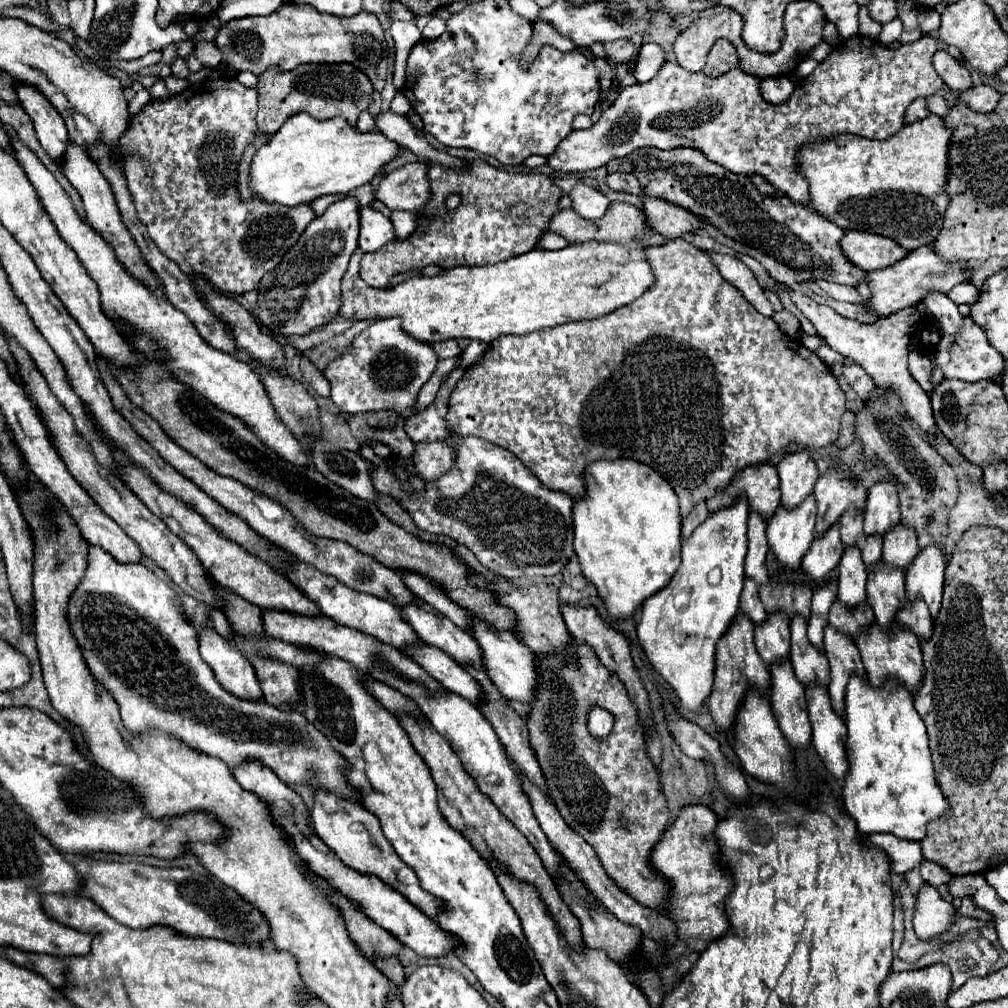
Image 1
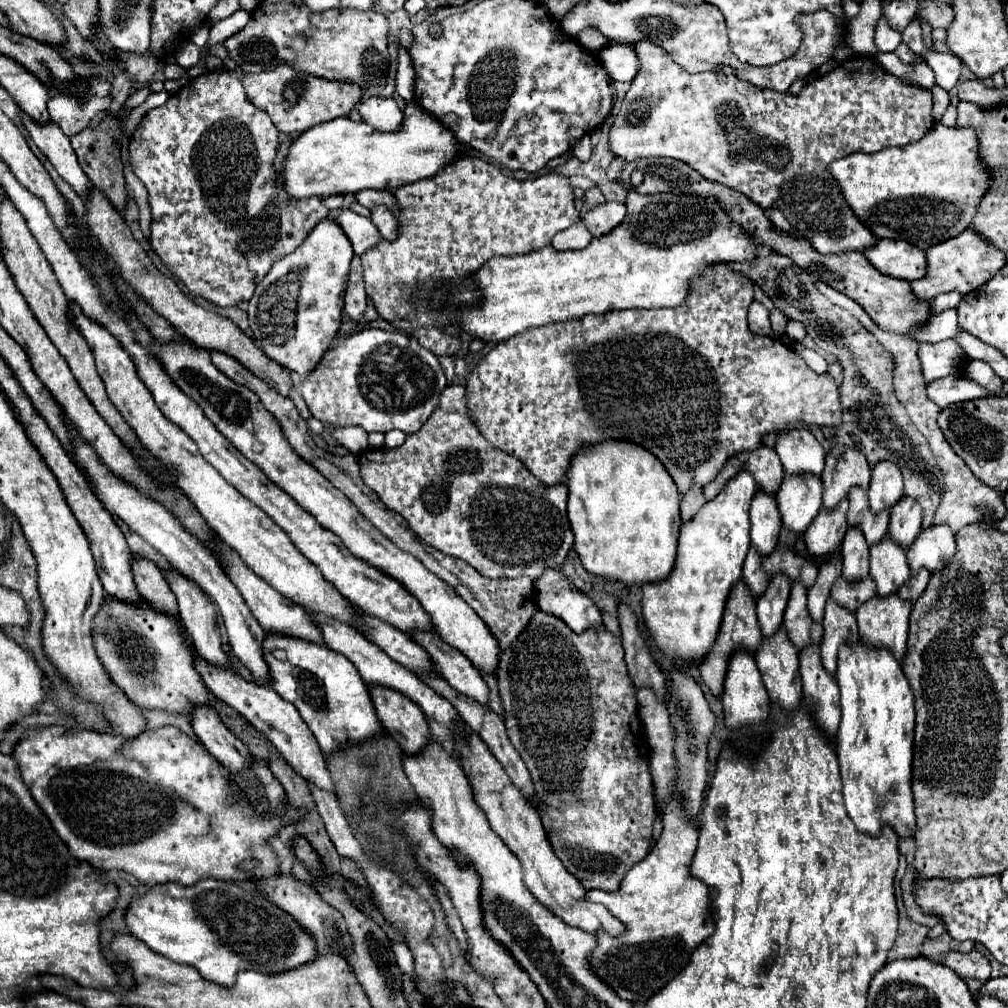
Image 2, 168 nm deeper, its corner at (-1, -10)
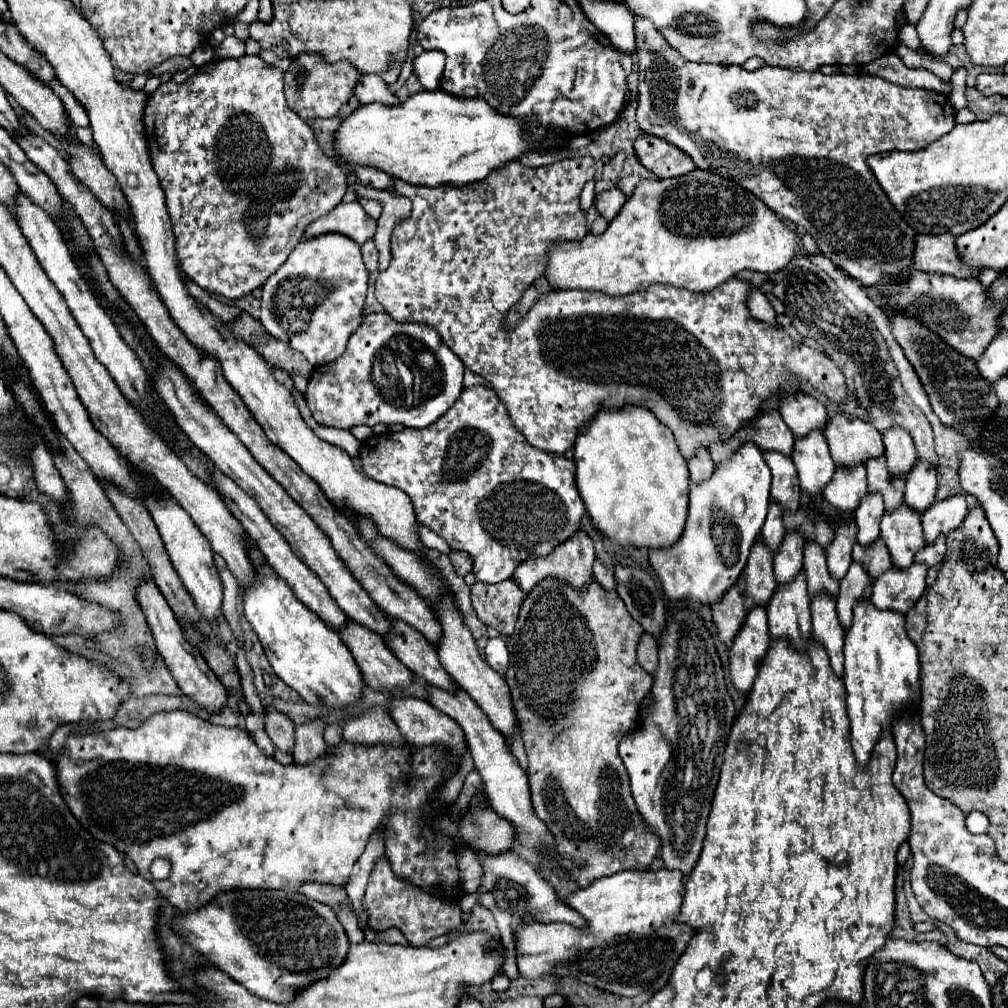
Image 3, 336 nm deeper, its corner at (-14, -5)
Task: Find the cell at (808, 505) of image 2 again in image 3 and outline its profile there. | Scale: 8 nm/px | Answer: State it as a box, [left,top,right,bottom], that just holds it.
[793,431,835,497]

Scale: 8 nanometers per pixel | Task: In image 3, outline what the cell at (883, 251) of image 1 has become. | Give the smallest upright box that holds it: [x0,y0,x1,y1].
[915,235,983,279]

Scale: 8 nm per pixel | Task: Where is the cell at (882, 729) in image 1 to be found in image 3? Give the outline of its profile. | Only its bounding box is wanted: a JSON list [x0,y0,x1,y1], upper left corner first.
[845,601,919,763]

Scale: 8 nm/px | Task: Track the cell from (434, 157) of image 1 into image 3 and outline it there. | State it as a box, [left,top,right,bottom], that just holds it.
[355,73,399,105]

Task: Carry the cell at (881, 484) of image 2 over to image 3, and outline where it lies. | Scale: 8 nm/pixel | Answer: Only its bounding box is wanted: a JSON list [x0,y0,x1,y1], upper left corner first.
[883,425,917,475]

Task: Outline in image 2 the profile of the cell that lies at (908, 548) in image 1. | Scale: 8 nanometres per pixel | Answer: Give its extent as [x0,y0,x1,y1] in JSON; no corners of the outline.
[888,496,922,550]

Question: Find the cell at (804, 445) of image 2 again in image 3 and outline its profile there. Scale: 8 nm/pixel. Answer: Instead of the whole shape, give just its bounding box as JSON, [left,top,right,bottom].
[779,389,827,437]

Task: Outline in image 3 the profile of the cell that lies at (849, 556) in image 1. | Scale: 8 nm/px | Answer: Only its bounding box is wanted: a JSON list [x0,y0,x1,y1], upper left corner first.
[855,493,885,545]

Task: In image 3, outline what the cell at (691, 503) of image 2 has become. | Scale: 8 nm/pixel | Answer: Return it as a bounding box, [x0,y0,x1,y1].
[687,447,713,483]

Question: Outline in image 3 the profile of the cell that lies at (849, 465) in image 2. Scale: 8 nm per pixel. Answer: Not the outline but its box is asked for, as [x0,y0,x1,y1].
[825,413,883,467]

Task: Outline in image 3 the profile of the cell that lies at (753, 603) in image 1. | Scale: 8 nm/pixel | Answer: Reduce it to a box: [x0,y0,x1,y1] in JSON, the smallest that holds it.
[761,501,785,551]

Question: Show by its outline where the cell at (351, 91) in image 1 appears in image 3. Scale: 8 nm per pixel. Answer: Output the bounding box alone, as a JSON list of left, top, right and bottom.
[285,53,359,121]

